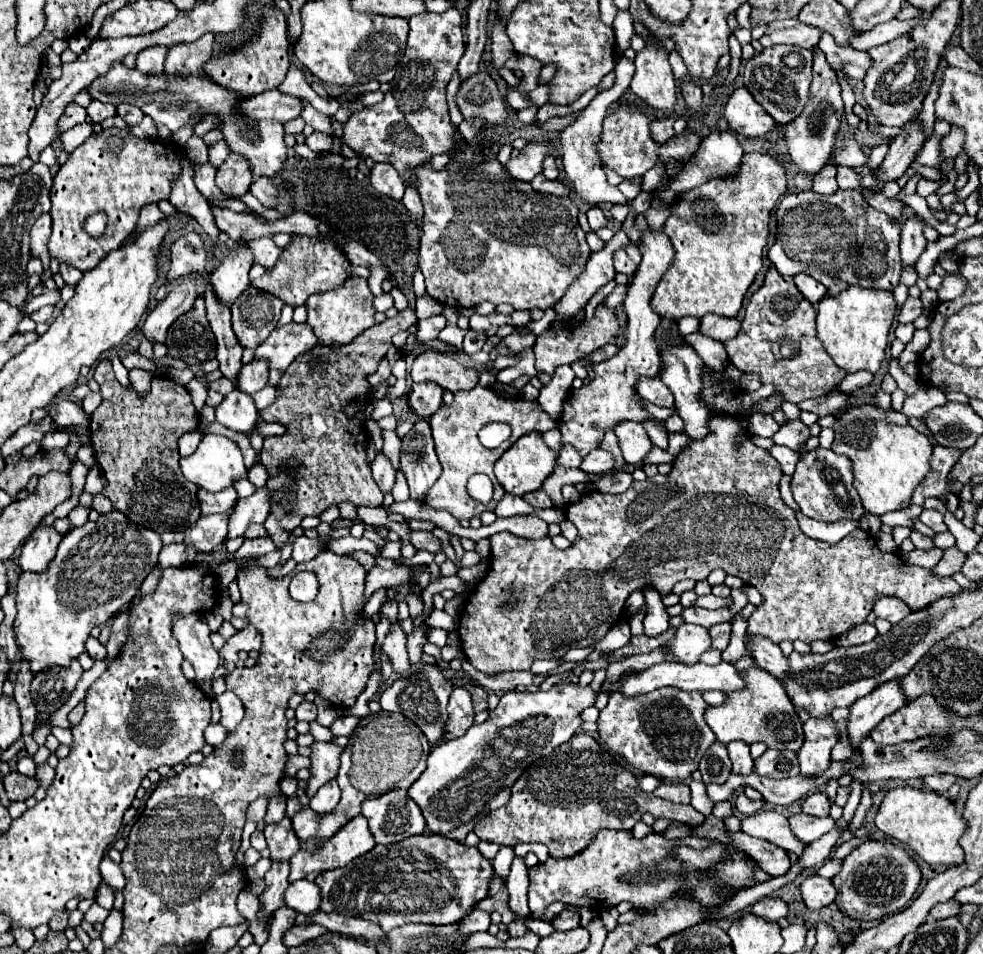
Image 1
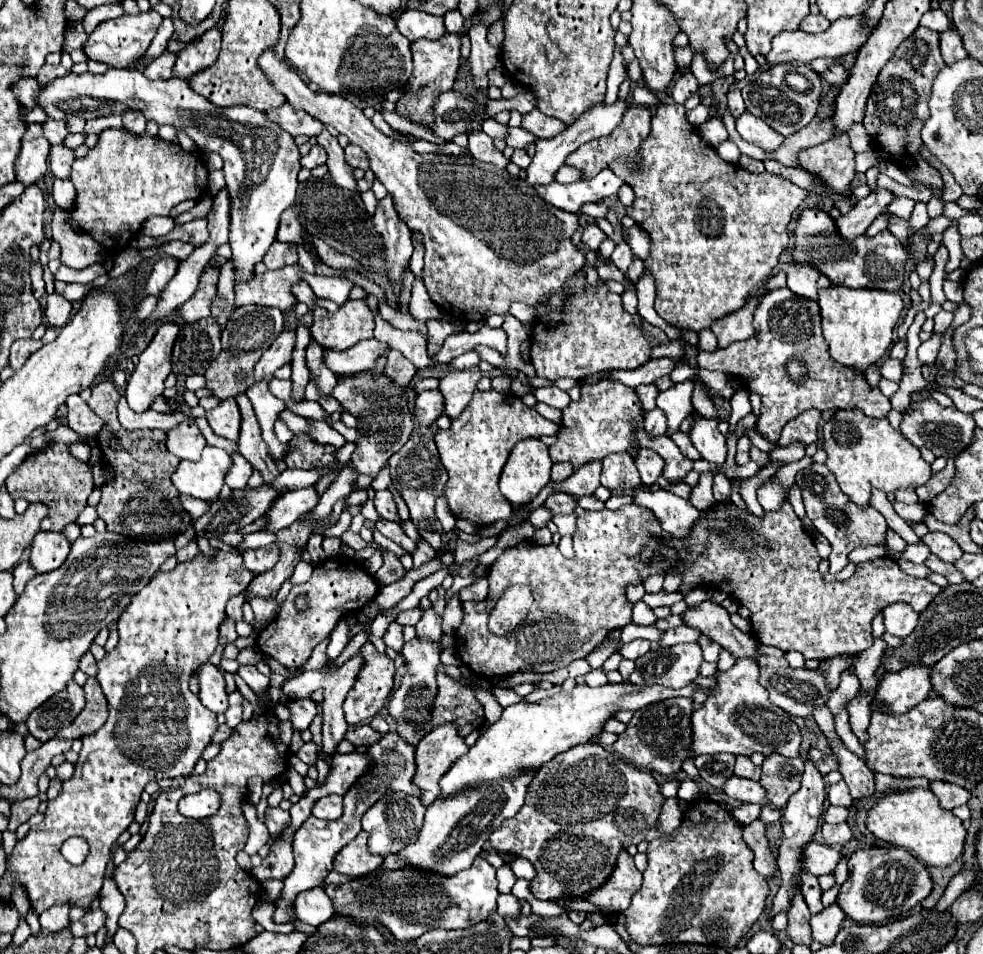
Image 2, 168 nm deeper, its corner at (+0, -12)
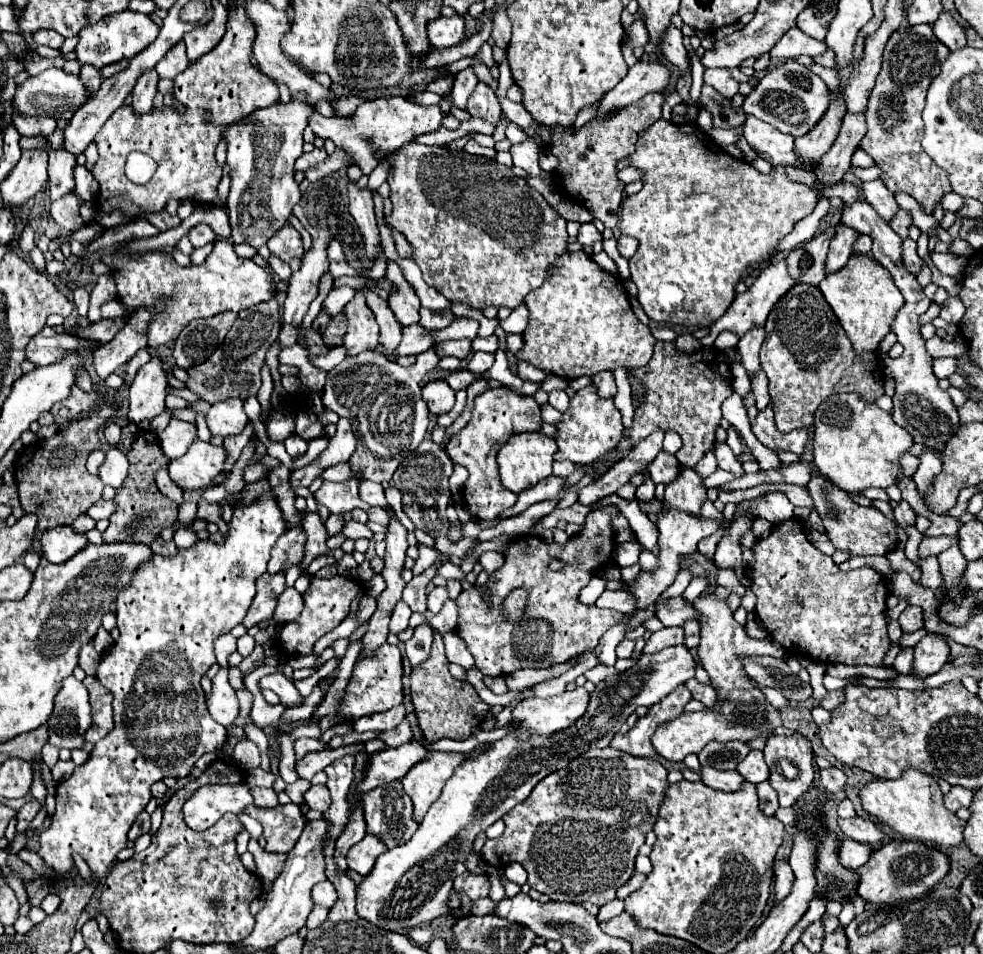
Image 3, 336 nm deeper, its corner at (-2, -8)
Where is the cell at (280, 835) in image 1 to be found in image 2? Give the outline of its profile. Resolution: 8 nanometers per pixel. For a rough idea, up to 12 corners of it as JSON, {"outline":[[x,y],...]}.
{"outline":[[268,807],[264,823],[270,837],[280,839],[290,825],[290,813]]}

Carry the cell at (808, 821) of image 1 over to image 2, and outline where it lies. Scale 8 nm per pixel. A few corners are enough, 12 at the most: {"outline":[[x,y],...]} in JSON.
{"outline":[[848,823],[822,825],[828,845],[844,845],[852,839]]}

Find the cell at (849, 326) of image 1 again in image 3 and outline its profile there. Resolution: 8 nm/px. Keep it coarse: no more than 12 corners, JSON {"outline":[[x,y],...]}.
{"outline":[[872,257],[820,281],[856,353],[876,351],[904,297]]}

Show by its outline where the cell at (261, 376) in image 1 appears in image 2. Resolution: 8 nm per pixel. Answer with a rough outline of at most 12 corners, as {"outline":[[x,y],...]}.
{"outline":[[284,329],[254,367],[256,383],[290,361],[294,333]]}

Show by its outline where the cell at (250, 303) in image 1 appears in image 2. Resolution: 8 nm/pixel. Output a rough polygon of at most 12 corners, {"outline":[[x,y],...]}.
{"outline":[[234,309],[220,357],[204,373],[220,399],[254,383],[262,351],[284,329],[284,313]]}

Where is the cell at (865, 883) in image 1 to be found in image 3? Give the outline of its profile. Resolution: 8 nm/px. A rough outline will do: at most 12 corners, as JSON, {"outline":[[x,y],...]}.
{"outline":[[892,839],[874,851],[858,895],[878,905],[924,897],[950,859]]}

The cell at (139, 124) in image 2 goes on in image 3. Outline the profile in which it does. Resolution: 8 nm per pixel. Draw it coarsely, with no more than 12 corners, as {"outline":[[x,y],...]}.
{"outline":[[144,71],[132,91],[138,115],[152,109],[158,73]]}

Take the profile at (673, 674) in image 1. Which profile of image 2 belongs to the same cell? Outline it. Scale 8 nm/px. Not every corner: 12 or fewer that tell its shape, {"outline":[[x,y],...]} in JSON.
{"outline":[[576,685],[502,711],[440,779],[438,799],[536,771],[618,711],[682,689]]}

